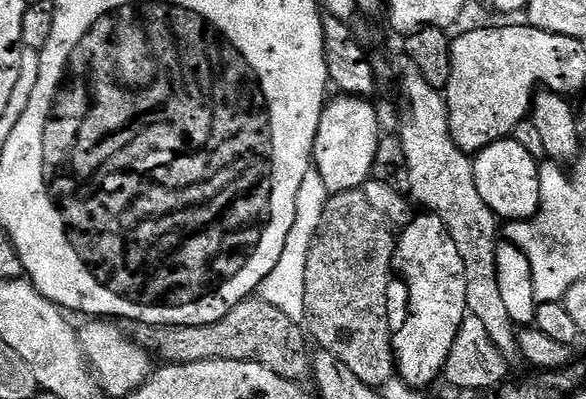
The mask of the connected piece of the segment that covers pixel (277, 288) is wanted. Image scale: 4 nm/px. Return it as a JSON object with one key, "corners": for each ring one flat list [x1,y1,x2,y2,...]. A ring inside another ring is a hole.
{"corners":[[315,168,302,176,302,185,296,189,296,211,294,212,294,228,286,236,286,248,282,248,282,257,278,264,274,264,270,276,262,280,258,291,258,297,266,304,272,304,290,316,290,320,298,323,304,321,304,309,306,308,306,259,310,257,310,248,314,244,314,236,322,222,322,212,326,208,330,195,326,184,322,184,322,176,318,176]]}

